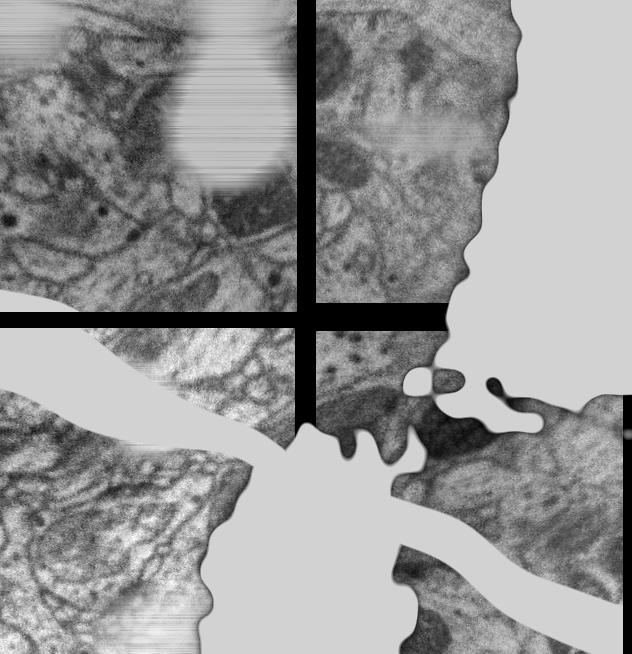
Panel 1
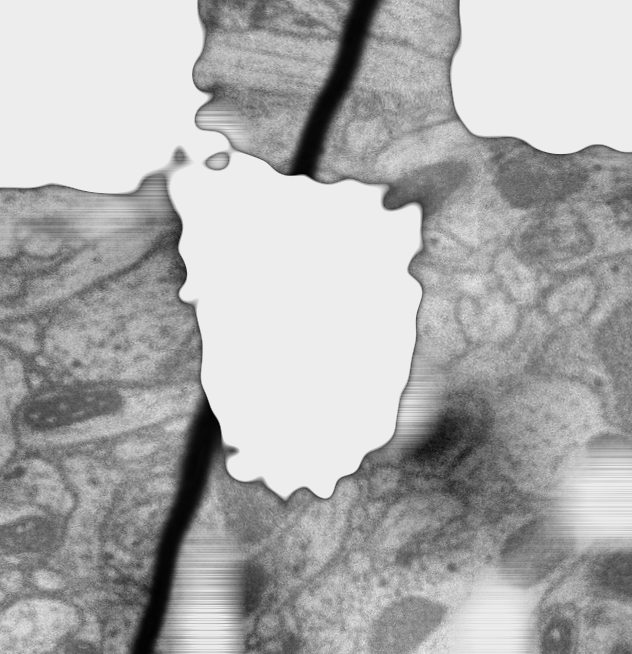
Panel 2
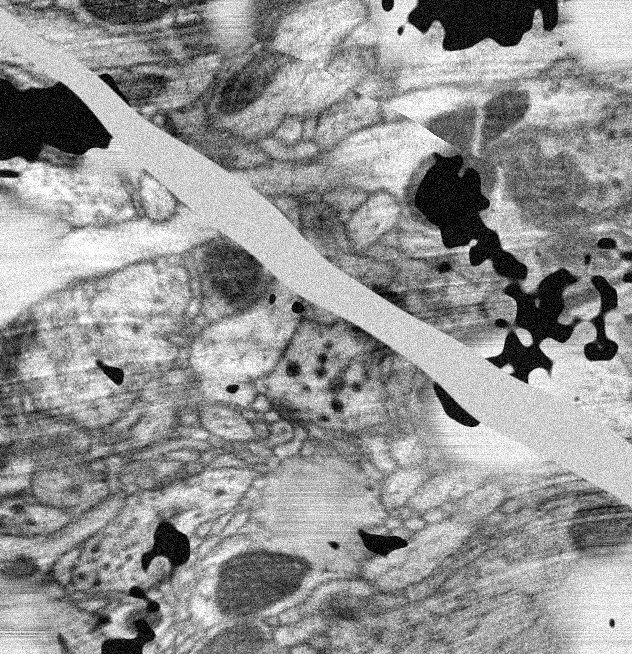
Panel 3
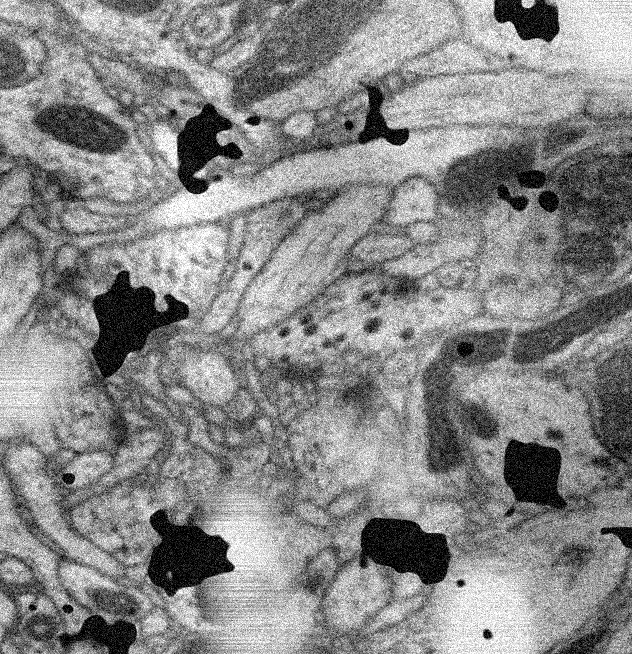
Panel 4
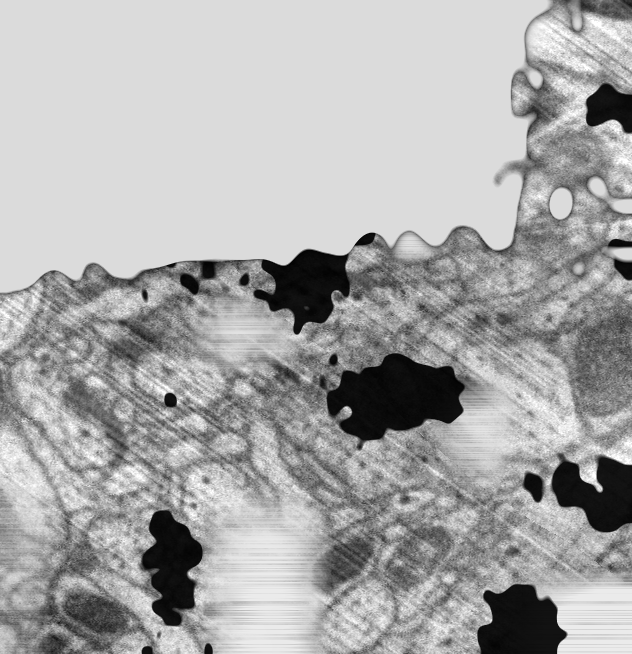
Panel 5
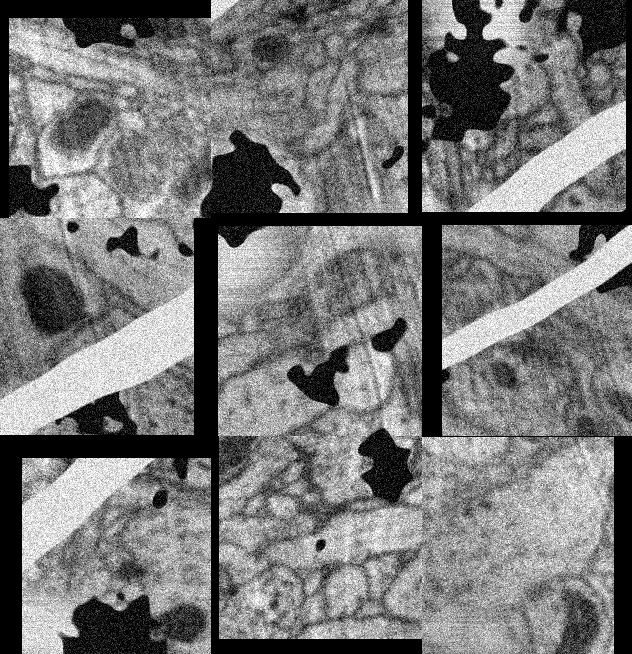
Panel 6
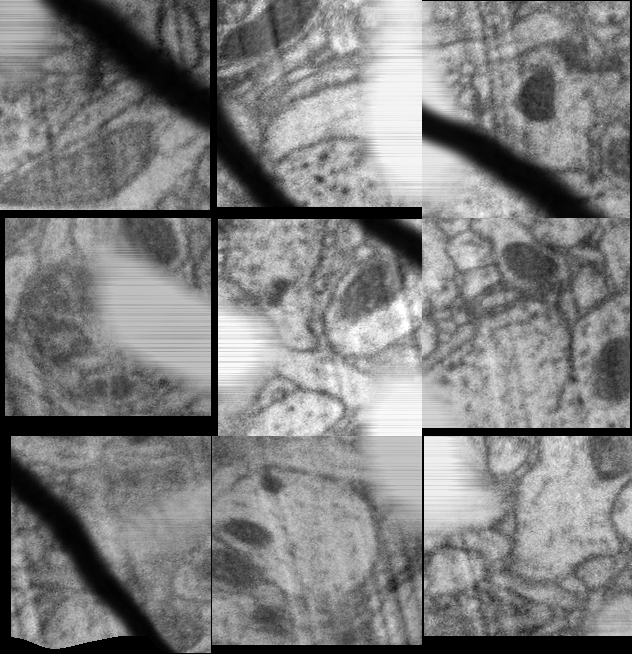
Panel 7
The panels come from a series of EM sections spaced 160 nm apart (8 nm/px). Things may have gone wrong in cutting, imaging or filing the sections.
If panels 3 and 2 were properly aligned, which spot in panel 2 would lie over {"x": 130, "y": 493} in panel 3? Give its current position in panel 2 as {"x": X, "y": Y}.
{"x": 164, "y": 470}

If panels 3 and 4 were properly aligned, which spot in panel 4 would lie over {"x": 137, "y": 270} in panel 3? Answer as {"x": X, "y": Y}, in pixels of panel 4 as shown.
{"x": 166, "y": 240}

